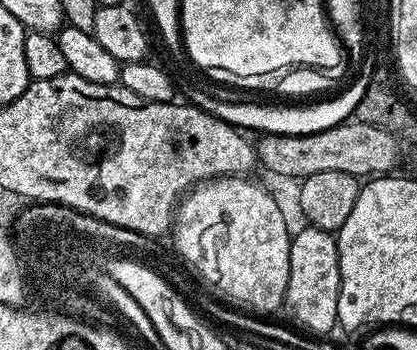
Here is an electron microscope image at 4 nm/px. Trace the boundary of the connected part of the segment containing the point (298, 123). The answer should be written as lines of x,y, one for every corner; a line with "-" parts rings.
371,57
365,58
355,81
341,95
321,103
317,103
318,101
305,103
302,104
305,105
303,107
301,107
302,105
272,105
269,103
236,101
233,99
231,99
231,102
223,101
213,97
203,89
195,85
191,85
183,77
177,77
175,82
178,92
182,96
183,94
185,95
184,100
188,104
193,104
199,109
206,111
206,113
213,114
214,117
221,118
224,122
229,125
233,125
236,128
244,130
255,129
257,130
257,133
262,134
315,134
346,122
354,114
357,103
359,103
362,96
365,95
365,91
368,90
369,83
375,79
376,73
374,73
374,71
374,59

